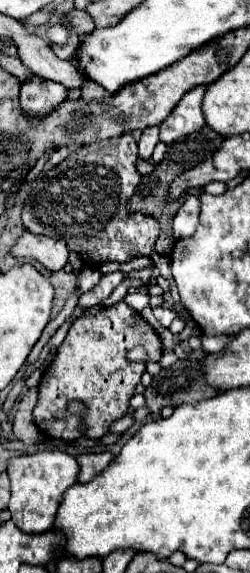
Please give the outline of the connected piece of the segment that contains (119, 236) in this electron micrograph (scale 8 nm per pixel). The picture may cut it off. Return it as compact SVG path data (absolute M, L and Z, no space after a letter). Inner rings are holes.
M130 133L82 145L32 183L32 191L22 207L24 227L36 235L50 233L52 237L64 237L68 247L92 267L104 261L124 263L140 255L150 255L160 233L158 221L126 211L128 199L140 183L136 159L138 147Z

